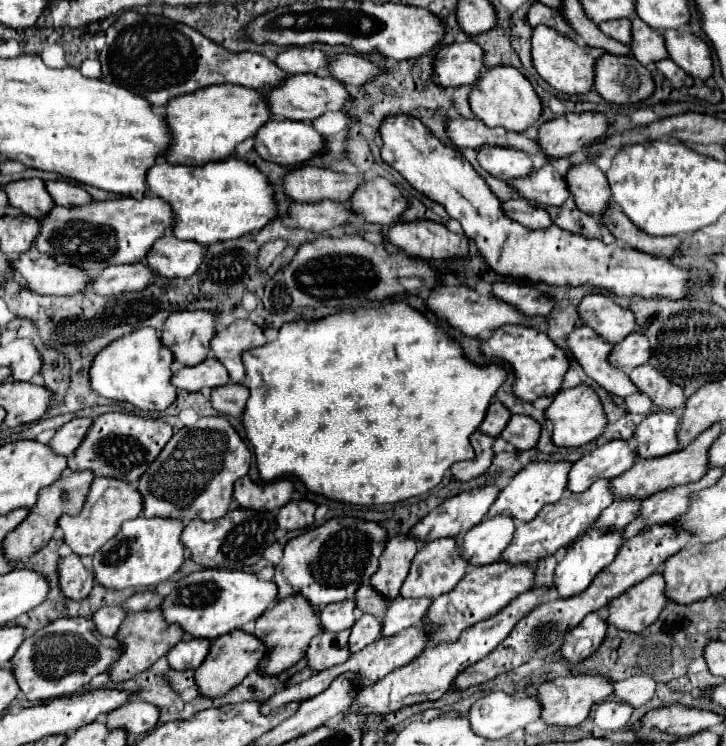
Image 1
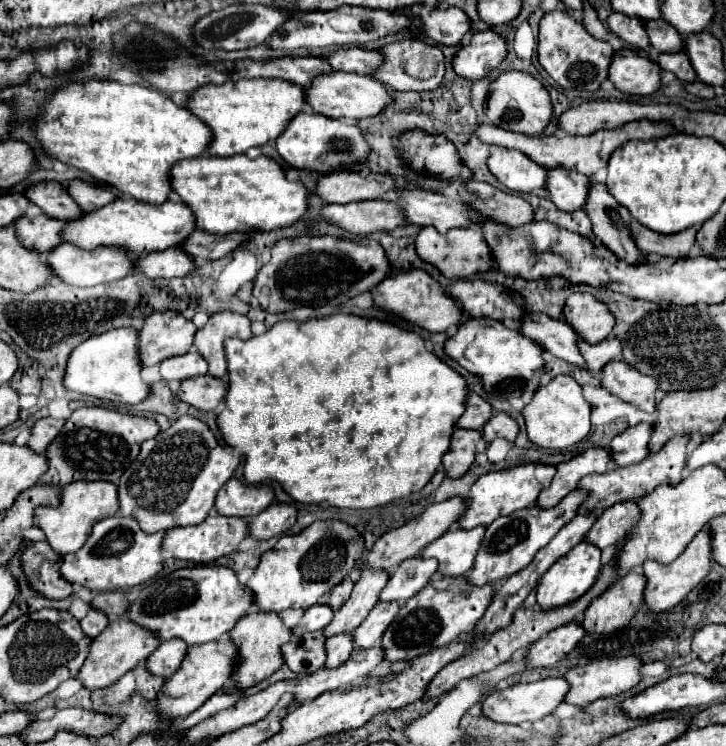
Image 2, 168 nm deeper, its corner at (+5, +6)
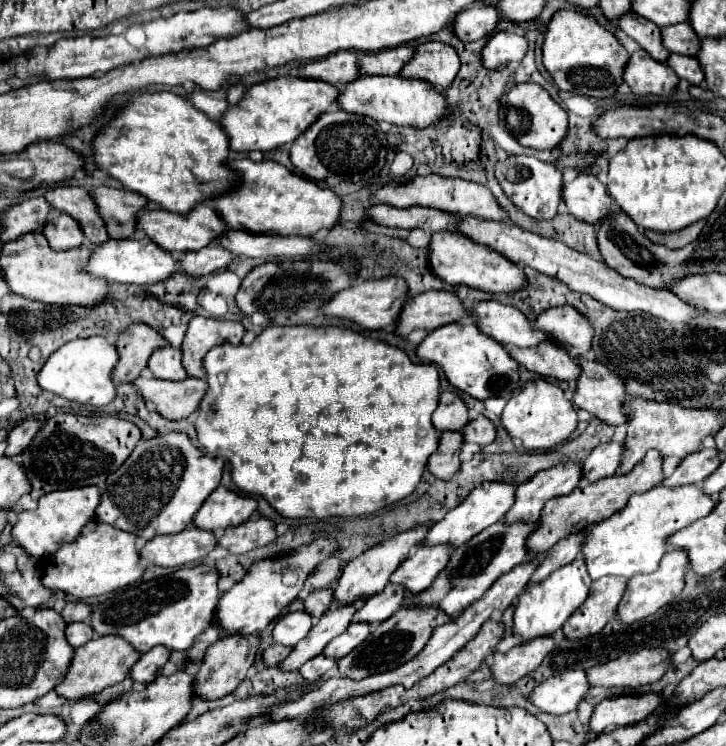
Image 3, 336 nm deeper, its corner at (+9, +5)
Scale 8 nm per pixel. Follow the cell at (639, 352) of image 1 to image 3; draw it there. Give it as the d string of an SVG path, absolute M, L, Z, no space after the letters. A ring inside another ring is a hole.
M545 340L531 348L507 348L507 352L519 366L539 376L565 382L573 382L579 376L579 366L575 358L571 358L567 350L555 346L555 342L551 340Z

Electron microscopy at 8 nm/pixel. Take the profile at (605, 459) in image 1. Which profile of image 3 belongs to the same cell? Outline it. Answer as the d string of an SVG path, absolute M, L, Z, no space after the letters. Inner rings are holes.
M575 462L557 464L537 472L529 482L517 488L515 504L505 514L503 522L537 522L545 502L569 494L575 486L579 486L579 480L579 466Z

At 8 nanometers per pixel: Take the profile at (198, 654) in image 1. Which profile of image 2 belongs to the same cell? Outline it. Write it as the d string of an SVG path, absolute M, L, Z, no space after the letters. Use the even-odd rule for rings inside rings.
M163 641L151 657L147 657L147 671L159 677L171 677L181 667L187 653L185 641Z

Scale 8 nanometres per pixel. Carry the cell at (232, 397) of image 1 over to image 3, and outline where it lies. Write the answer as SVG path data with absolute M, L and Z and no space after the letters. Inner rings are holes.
M137 378L133 384L141 398L153 402L155 410L167 420L181 420L193 414L199 406L203 390L207 388L207 382L197 378L185 378L181 382Z

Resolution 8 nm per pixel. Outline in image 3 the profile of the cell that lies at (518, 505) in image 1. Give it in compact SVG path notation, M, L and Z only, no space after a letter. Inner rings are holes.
M483 482L483 486L477 486L455 510L449 510L443 520L439 520L435 526L429 528L429 532L421 540L421 546L447 544L451 548L457 548L465 544L469 538L473 538L487 526L503 520L503 516L515 502L515 488L517 486L503 486L503 482Z

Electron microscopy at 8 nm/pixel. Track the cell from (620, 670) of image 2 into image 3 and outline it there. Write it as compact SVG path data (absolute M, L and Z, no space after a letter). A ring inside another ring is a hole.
M643 648L595 666L587 672L587 676L591 678L591 686L639 688L661 680L669 668L671 654L665 648Z

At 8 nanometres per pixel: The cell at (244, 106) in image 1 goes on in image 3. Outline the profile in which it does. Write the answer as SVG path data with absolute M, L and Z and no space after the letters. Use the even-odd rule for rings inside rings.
M281 76L251 86L249 94L243 96L243 100L237 106L231 106L225 112L221 124L227 130L231 150L269 152L283 144L293 142L299 134L303 134L323 112L329 110L331 104L337 102L339 94L341 94L339 86L323 80Z

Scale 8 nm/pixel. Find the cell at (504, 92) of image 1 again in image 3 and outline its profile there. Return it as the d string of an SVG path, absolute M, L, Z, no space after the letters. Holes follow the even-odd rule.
M527 82L527 84L517 84L517 86L513 86L507 94L505 94L505 102L503 102L503 108L501 108L503 112L501 112L501 116L505 114L505 120L501 120L501 124L503 122L507 122L507 118L513 118L515 116L515 134L511 134L521 146L525 146L525 148L533 148L533 150L555 150L559 144L561 144L561 140L567 136L567 112L549 96L549 92L545 90L545 88L541 88L539 84L531 84L531 82Z

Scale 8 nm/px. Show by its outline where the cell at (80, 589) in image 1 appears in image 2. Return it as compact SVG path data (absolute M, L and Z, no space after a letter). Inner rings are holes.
M47 541L31 543L21 555L25 575L35 591L51 599L67 599L73 595L73 583L63 579L61 565L63 555L59 555Z

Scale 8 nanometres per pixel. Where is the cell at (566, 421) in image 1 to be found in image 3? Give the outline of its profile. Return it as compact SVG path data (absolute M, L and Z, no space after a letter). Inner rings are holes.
M543 378L527 382L519 392L511 396L505 410L501 412L501 424L507 434L521 442L527 450L547 450L555 448L563 440L567 440L577 428L577 414L571 402L563 396L563 390Z

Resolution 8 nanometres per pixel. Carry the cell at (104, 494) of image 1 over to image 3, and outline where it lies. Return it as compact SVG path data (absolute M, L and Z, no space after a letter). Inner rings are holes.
M97 486L69 488L69 490L45 494L43 498L39 498L39 504L35 510L17 514L17 524L11 530L11 538L35 560L43 560L47 558L47 554L53 554L55 550L59 550L63 542L73 542L79 536L79 530L91 518L95 518L95 508L99 506L99 498L101 498L101 490Z

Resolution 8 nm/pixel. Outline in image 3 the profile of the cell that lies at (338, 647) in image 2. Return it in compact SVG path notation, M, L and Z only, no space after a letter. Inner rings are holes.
M323 654L311 658L309 662L305 662L301 668L299 668L299 674L303 676L305 682L319 682L323 680L325 676L329 676L333 670L335 670L335 658L327 658Z

